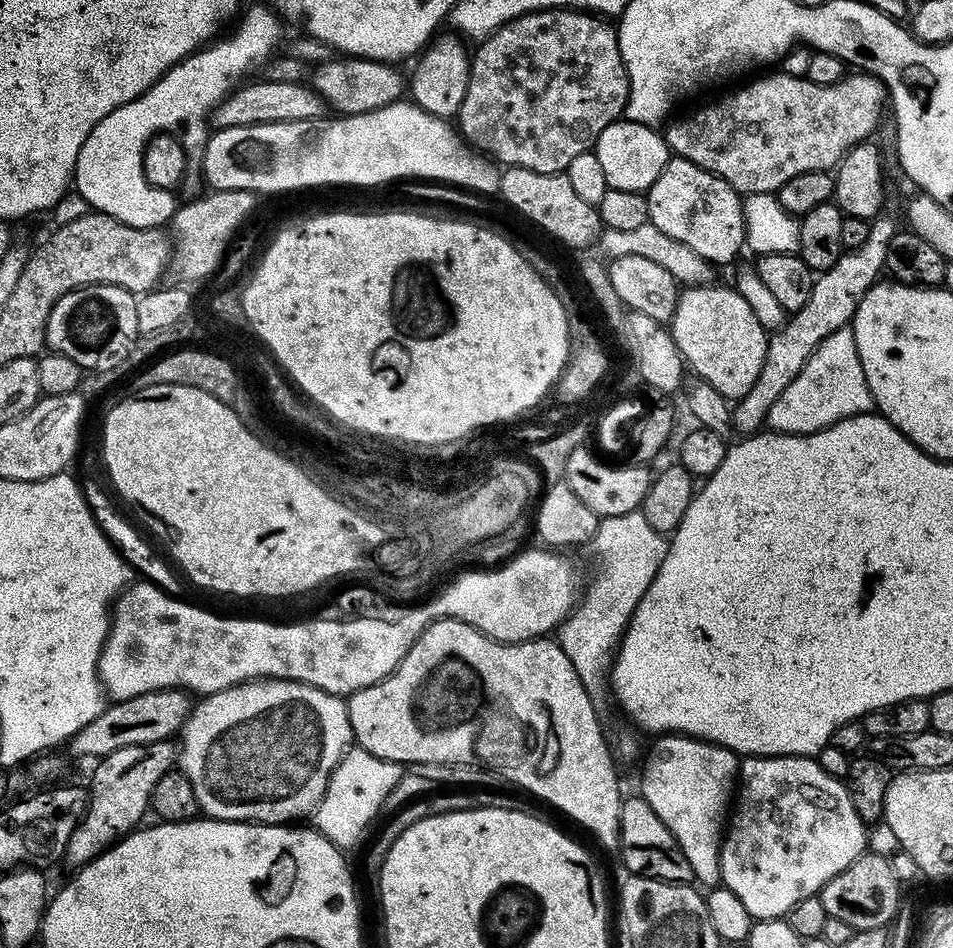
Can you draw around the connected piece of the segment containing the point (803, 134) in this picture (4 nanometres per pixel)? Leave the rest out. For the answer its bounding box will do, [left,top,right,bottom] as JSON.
[662,70,886,194]

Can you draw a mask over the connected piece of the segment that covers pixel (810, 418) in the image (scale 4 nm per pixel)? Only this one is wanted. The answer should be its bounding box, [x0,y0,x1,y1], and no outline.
[766,327,873,436]

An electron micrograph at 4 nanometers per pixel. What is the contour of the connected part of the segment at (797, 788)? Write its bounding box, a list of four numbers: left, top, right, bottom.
[720,756,865,920]

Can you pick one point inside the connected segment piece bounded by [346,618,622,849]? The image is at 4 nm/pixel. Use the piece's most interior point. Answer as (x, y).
(459, 697)

